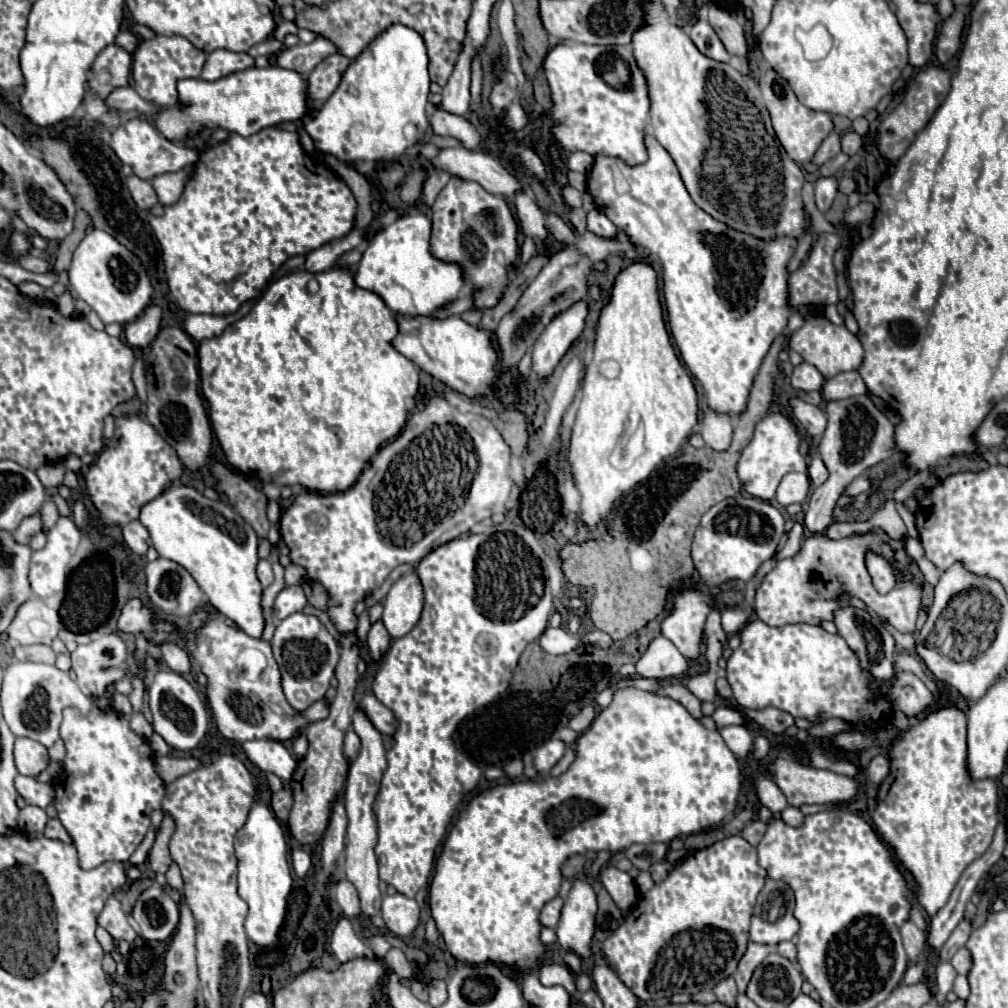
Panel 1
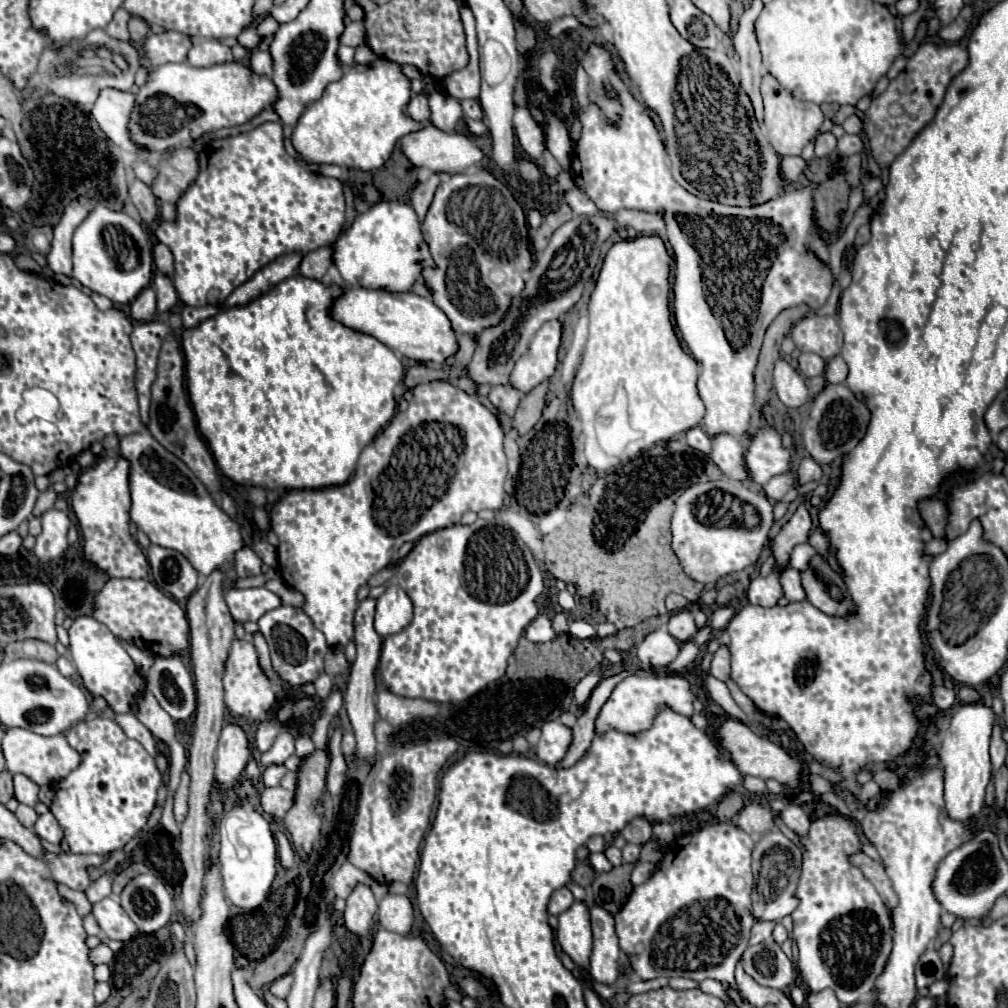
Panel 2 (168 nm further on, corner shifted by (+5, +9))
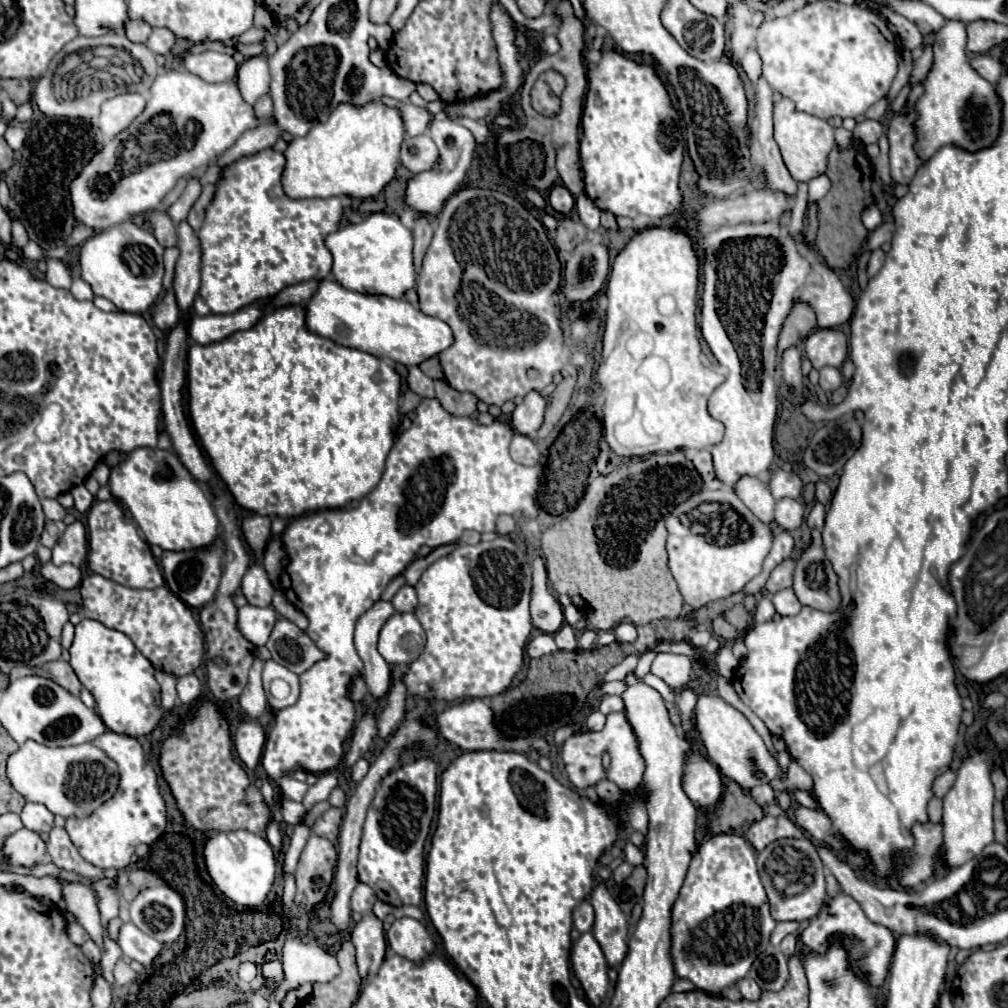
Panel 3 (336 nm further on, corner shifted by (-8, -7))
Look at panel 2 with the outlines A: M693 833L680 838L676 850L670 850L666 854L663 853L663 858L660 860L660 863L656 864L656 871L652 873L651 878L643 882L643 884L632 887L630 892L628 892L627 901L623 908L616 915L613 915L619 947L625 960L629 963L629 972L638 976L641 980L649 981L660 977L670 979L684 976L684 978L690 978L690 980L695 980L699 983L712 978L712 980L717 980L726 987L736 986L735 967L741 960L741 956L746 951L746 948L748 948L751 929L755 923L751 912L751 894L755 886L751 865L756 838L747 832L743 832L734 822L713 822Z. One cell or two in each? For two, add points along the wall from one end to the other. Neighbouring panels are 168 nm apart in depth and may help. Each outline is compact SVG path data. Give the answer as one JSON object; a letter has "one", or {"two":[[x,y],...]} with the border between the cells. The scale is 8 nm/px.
{"A":"one"}

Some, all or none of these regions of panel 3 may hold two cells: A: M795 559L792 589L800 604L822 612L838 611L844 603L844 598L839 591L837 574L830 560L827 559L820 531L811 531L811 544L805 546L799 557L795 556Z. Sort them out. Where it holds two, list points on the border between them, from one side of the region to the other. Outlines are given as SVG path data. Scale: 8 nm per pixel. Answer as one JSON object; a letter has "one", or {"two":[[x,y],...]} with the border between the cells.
{"A":"one"}

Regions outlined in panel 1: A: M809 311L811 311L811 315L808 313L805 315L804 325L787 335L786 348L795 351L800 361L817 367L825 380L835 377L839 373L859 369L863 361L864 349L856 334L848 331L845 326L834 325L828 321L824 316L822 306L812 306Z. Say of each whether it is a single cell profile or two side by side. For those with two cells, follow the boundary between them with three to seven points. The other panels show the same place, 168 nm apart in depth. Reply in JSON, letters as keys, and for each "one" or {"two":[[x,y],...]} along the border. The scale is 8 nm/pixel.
{"A":"one"}

